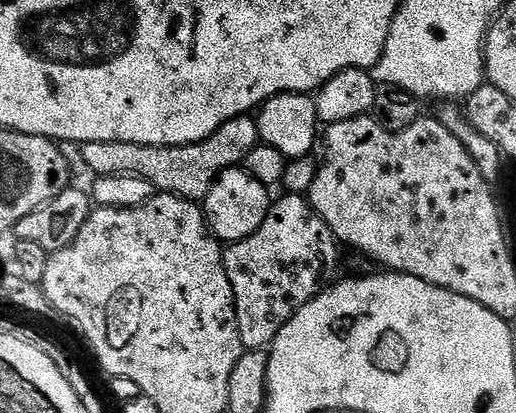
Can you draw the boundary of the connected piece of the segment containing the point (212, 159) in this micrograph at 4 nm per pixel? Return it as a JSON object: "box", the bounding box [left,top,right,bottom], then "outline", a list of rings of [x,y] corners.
{"box":[80,114,261,203],"outline":[[[241,114],[227,120],[207,140],[186,146],[144,146],[130,142],[87,142],[80,147],[81,158],[90,175],[143,176],[152,184],[154,191],[174,194],[189,202],[200,203],[211,192],[215,180],[228,170],[240,167],[245,158],[261,142],[256,117]]]}

